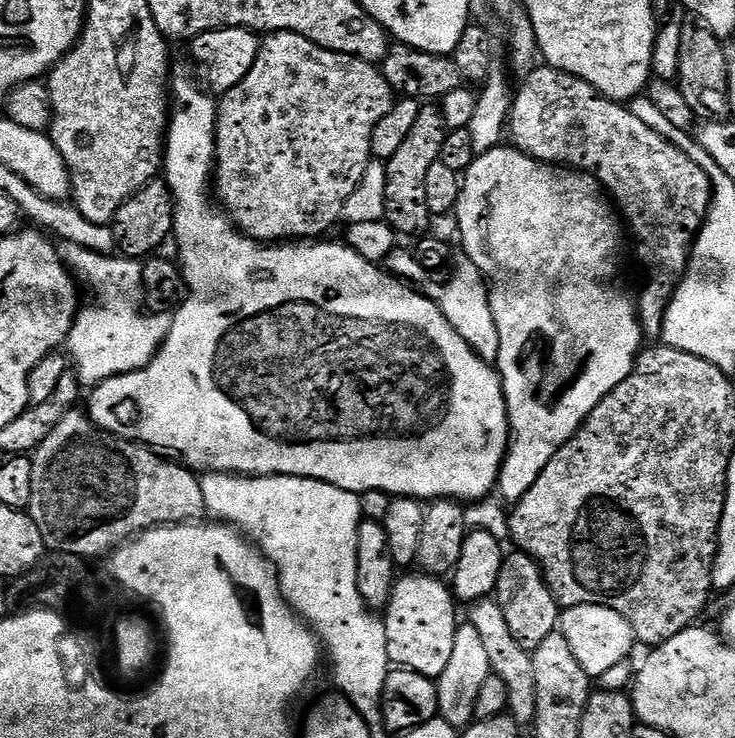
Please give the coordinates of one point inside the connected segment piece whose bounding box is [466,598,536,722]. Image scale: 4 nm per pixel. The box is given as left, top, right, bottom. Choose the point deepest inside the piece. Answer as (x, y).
(512, 663)

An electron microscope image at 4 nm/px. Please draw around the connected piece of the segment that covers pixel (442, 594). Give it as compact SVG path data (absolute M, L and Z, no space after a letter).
M429 574L419 575L401 575L392 588L387 608L383 609L388 659L393 665L409 668L423 676L438 678L442 670L446 670L446 662L450 662L450 654L454 650L458 604L451 587L443 579Z

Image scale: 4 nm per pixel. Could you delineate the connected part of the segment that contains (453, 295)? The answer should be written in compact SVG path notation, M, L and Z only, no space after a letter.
M399 250L393 251L387 257L386 268L393 277L399 278L403 283L420 290L422 289L425 296L429 296L431 300L436 301L437 306L446 314L446 318L450 322L450 326L454 326L454 330L458 330L458 334L462 334L462 338L466 338L474 351L480 355L490 365L495 365L498 358L498 350L500 343L498 342L498 326L494 322L494 314L490 306L490 298L488 297L488 285L482 279L480 271L478 271L467 258L460 258L455 261L454 267L451 269L452 276L445 275L441 284L435 284L435 279L426 279L426 273L420 269L420 264L416 260L415 255Z

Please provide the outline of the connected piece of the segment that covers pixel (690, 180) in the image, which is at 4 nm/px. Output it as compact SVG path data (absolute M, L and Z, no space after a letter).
M537 66L530 75L523 77L521 84L524 85L515 89L510 105L510 140L512 136L511 143L514 147L541 164L555 164L588 173L600 183L601 189L613 201L628 200L632 196L632 204L625 206L622 220L627 231L629 228L636 239L636 256L644 267L645 278L648 279L640 300L638 296L640 327L647 335L649 332L650 335L659 337L664 327L664 311L668 308L680 277L686 271L694 237L712 204L714 185L686 153L676 149L677 145L673 141L659 136L654 129L646 126L646 122L634 118L631 107L615 100L607 100L595 88L569 72Z

